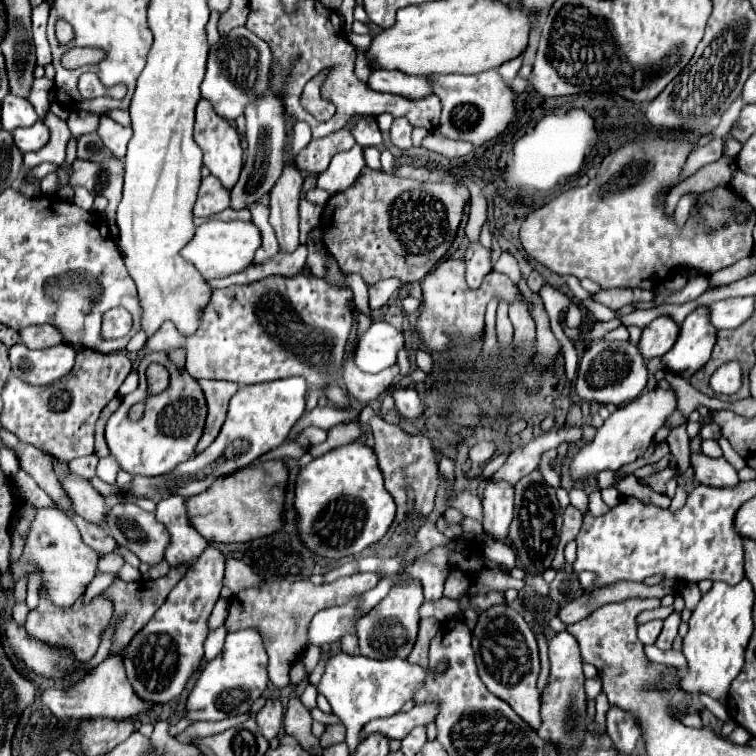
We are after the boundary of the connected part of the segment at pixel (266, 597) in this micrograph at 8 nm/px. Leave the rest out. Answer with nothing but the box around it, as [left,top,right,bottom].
[227,572,379,688]

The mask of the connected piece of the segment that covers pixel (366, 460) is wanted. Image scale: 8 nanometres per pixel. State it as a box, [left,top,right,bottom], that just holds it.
[295,442,397,560]

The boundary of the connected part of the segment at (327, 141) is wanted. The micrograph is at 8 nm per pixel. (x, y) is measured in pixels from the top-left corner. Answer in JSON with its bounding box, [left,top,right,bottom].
[296,116,365,174]

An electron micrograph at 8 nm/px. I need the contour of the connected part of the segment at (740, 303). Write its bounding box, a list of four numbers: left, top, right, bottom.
[711,298,753,330]

